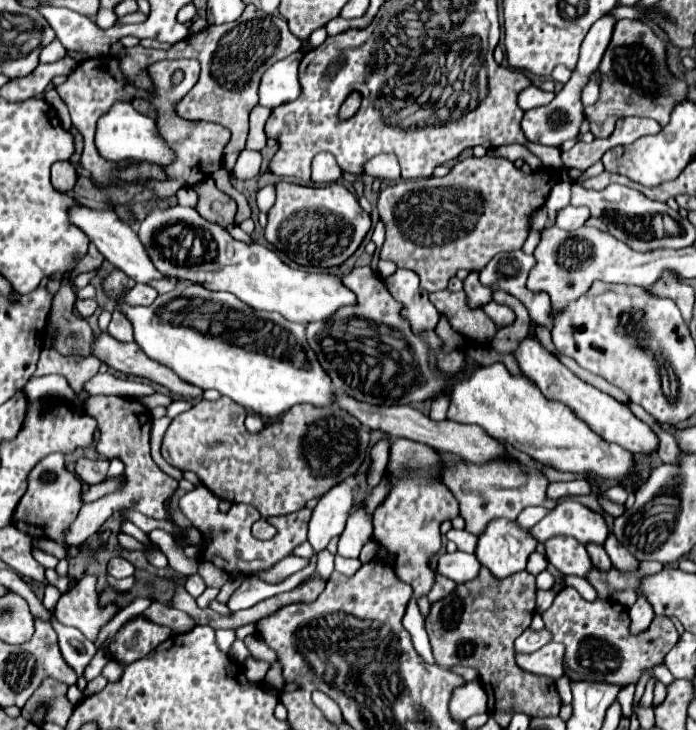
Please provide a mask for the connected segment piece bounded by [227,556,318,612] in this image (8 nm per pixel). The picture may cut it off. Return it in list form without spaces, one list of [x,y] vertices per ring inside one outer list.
[[[312,556],[310,565],[292,574],[279,584],[269,584],[255,576],[246,578],[230,597],[227,603],[228,608],[232,612],[247,609],[265,599],[290,591],[314,572],[317,561],[318,556]]]

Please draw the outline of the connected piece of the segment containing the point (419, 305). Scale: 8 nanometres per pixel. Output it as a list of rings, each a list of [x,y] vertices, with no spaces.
[[[397,268],[384,282],[394,299],[402,303],[400,315],[410,323],[416,335],[422,335],[436,327],[440,313],[430,303],[428,293],[422,293],[416,273],[412,273],[409,269]]]

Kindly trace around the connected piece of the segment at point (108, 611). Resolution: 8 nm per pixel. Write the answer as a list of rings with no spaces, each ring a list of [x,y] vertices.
[[[86,575],[76,581],[70,591],[62,593],[54,607],[54,617],[64,625],[80,629],[90,641],[96,641],[100,629],[110,623],[118,611],[120,607],[116,603],[108,603],[106,607],[100,603],[96,577]]]

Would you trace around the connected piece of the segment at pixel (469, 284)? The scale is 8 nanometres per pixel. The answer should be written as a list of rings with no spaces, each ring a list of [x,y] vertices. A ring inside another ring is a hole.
[[[470,273],[466,279],[464,279],[464,291],[468,295],[468,303],[472,309],[476,307],[482,307],[490,301],[492,297],[492,291],[488,291],[488,287],[484,287],[480,281],[478,281],[478,273]]]

